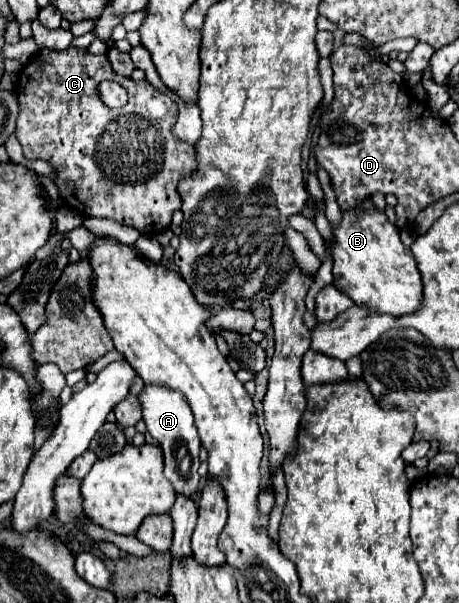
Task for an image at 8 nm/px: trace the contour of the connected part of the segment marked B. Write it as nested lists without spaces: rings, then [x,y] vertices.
[[[370,199],[362,201],[352,211],[342,213],[342,221],[332,227],[334,233],[334,245],[330,249],[332,255],[332,275],[334,275],[334,285],[346,293],[356,305],[368,305],[374,311],[380,313],[390,313],[394,317],[406,315],[416,311],[422,303],[422,279],[420,271],[416,267],[416,259],[412,251],[400,241],[400,231],[388,221],[384,211],[378,211]]]

